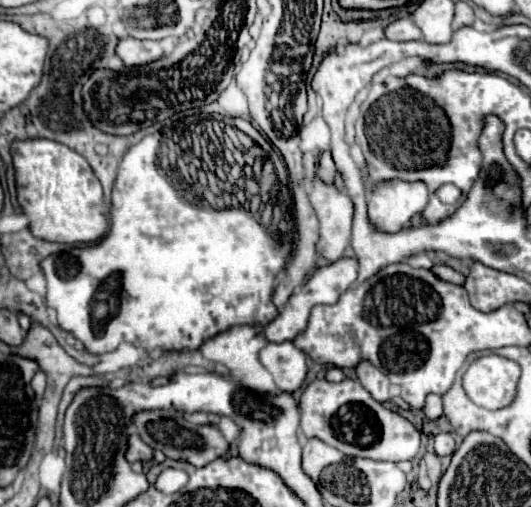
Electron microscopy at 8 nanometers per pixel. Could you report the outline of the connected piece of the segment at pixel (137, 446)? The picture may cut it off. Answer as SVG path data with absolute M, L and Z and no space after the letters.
M134 433L128 437L128 449L126 449L126 461L134 463L134 461L150 461L152 459L152 449L142 443L142 439Z

